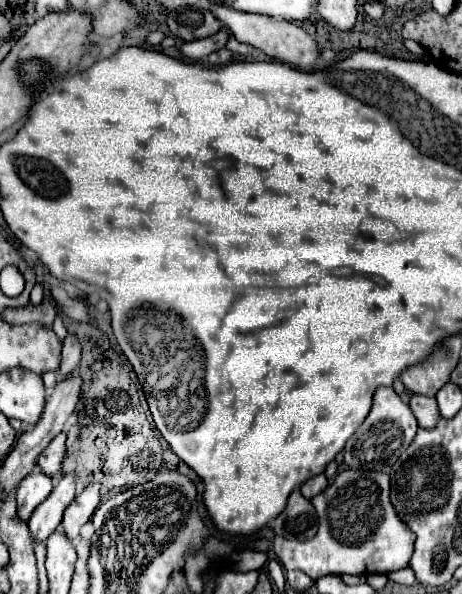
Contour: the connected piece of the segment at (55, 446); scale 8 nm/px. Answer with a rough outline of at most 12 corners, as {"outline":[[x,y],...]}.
{"outline":[[65,432],[39,454],[37,466],[55,476],[65,460]]}

